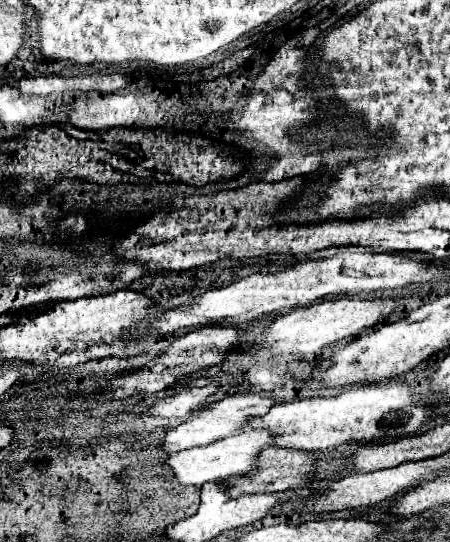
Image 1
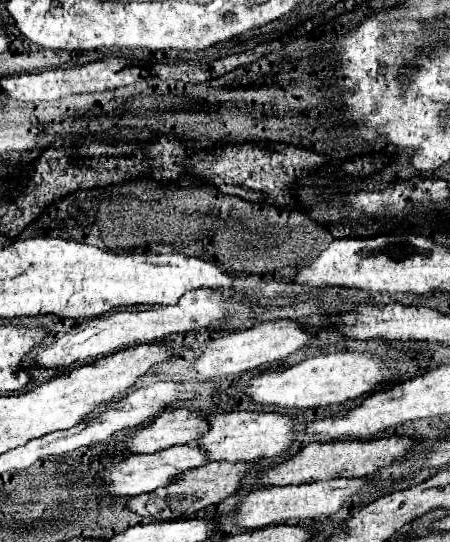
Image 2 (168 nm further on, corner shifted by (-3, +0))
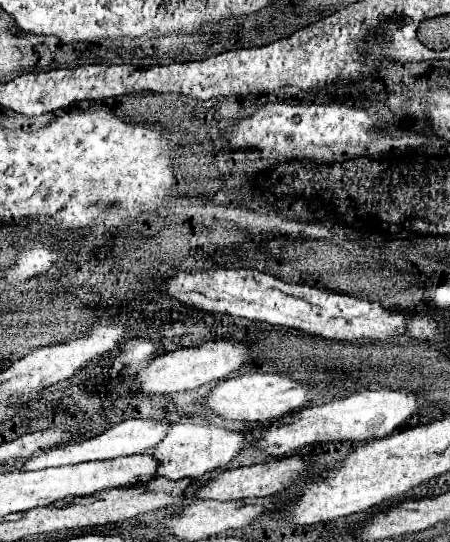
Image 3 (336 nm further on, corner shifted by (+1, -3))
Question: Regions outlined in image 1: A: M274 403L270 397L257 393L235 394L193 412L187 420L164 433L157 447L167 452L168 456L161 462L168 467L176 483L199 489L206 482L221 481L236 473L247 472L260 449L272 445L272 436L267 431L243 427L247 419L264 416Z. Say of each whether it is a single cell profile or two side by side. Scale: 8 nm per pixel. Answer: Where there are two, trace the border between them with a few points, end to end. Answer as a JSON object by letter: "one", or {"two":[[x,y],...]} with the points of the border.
{"A":{"two":[[242,429],[206,445],[186,447],[179,451],[168,453]]}}

